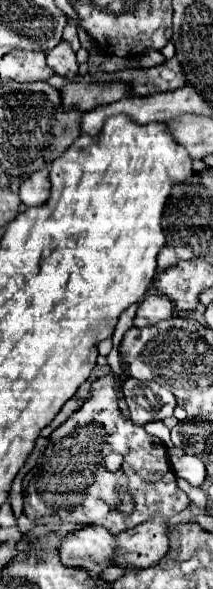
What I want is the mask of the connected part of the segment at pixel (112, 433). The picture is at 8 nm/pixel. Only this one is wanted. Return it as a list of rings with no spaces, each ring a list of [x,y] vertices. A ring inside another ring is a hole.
[[[122,362],[120,376],[114,376],[112,372],[100,376],[92,382],[90,396],[82,404],[80,410],[76,410],[64,424],[60,424],[52,436],[48,438],[44,454],[38,458],[36,466],[24,476],[24,514],[28,518],[38,518],[44,514],[58,514],[64,522],[88,526],[88,524],[100,524],[108,528],[112,534],[120,534],[122,530],[128,530],[130,524],[138,524],[146,514],[158,512],[166,516],[174,516],[180,510],[184,510],[190,502],[184,498],[180,490],[174,492],[174,496],[166,498],[160,494],[154,486],[144,486],[140,490],[132,490],[136,498],[134,514],[128,518],[122,518],[116,510],[112,510],[112,492],[114,488],[126,488],[132,484],[134,478],[144,478],[148,472],[166,472],[170,470],[168,460],[168,448],[160,438],[154,438],[144,428],[134,426],[120,410],[118,396],[122,392],[122,384],[128,380],[126,366]],[[110,452],[118,452],[124,456],[124,462],[118,472],[110,472],[104,466],[104,456]]]

